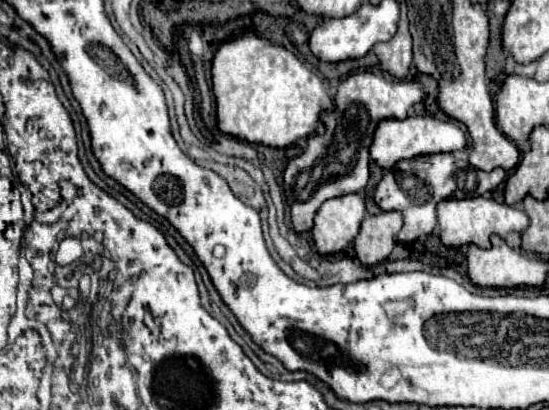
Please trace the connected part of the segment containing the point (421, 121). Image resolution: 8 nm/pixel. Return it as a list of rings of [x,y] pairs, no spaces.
[[[415,115],[415,117],[407,117],[403,121],[397,121],[397,119],[381,121],[377,125],[377,135],[371,143],[371,159],[383,169],[391,169],[401,159],[413,159],[413,157],[431,155],[431,153],[453,153],[453,151],[461,151],[465,147],[467,147],[467,135],[461,127],[457,127],[449,121]]]

